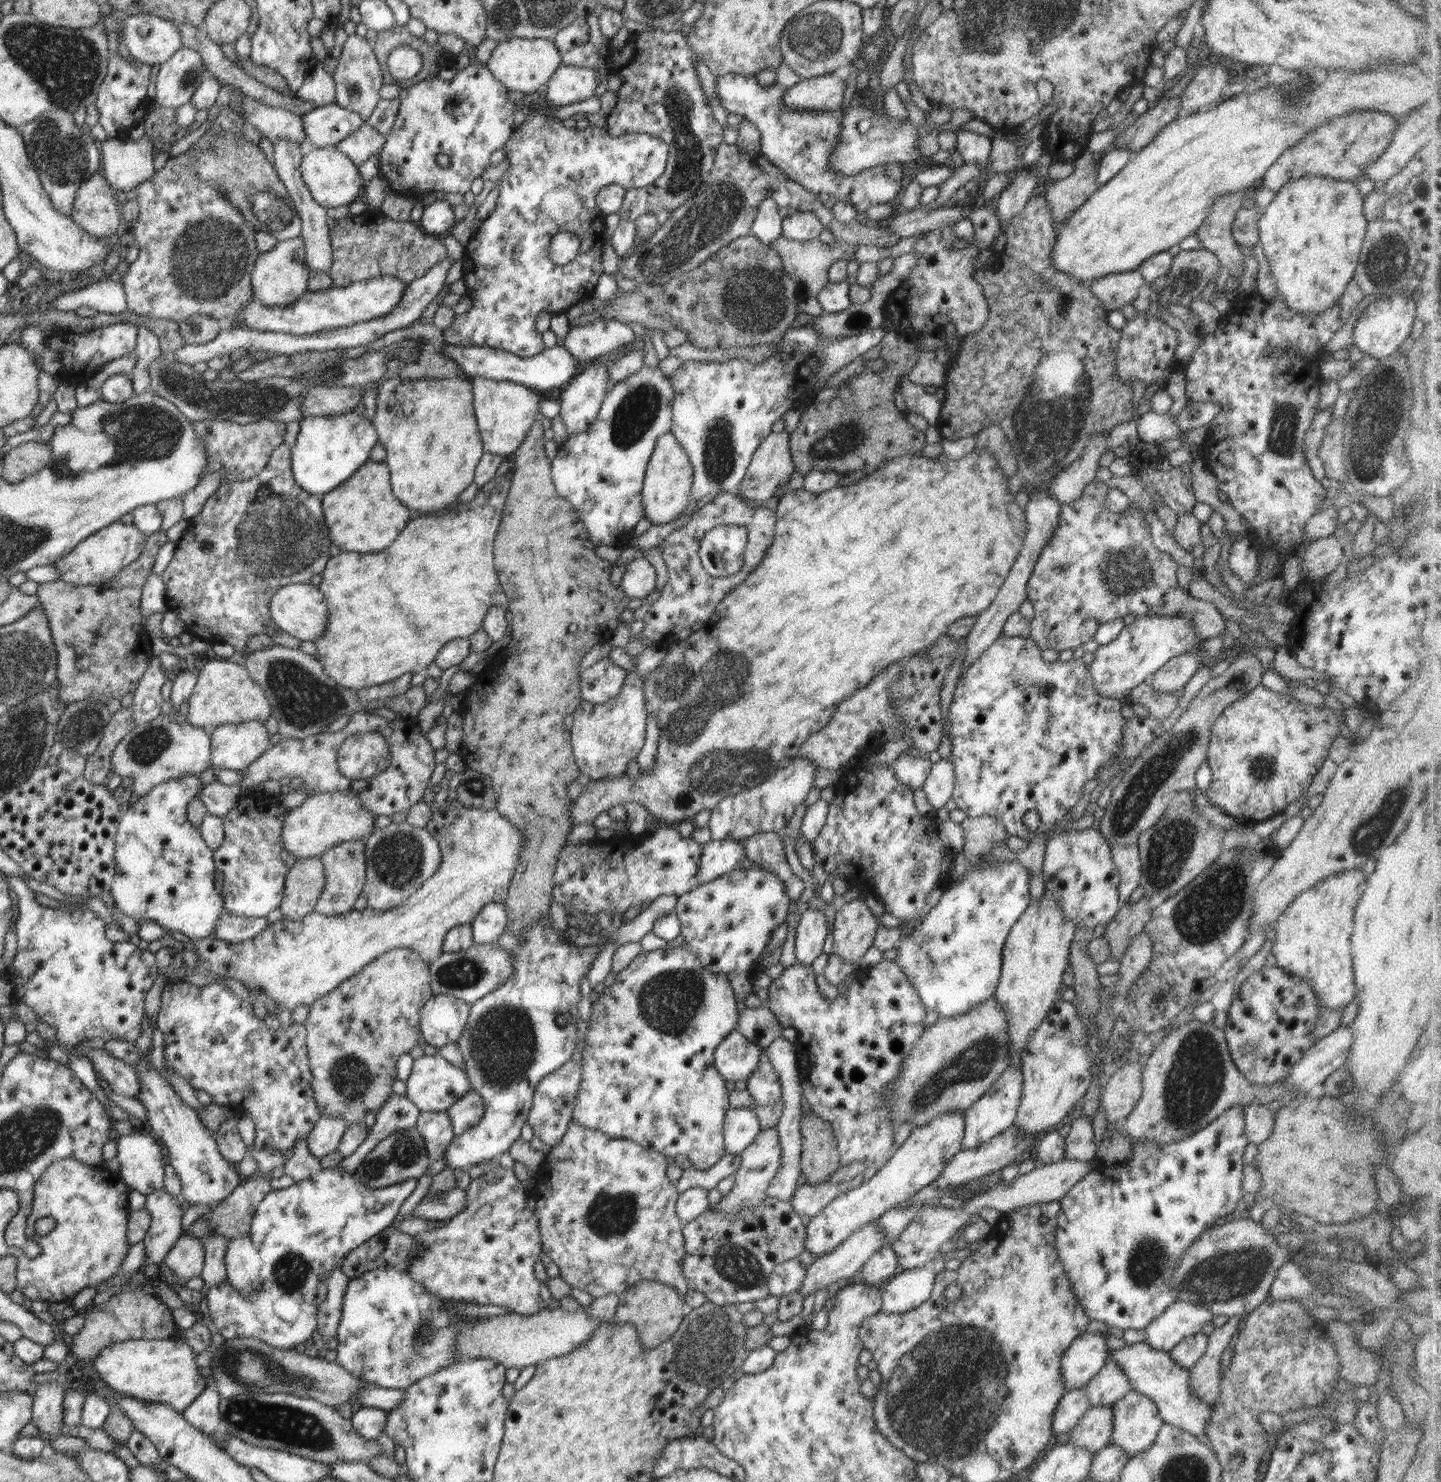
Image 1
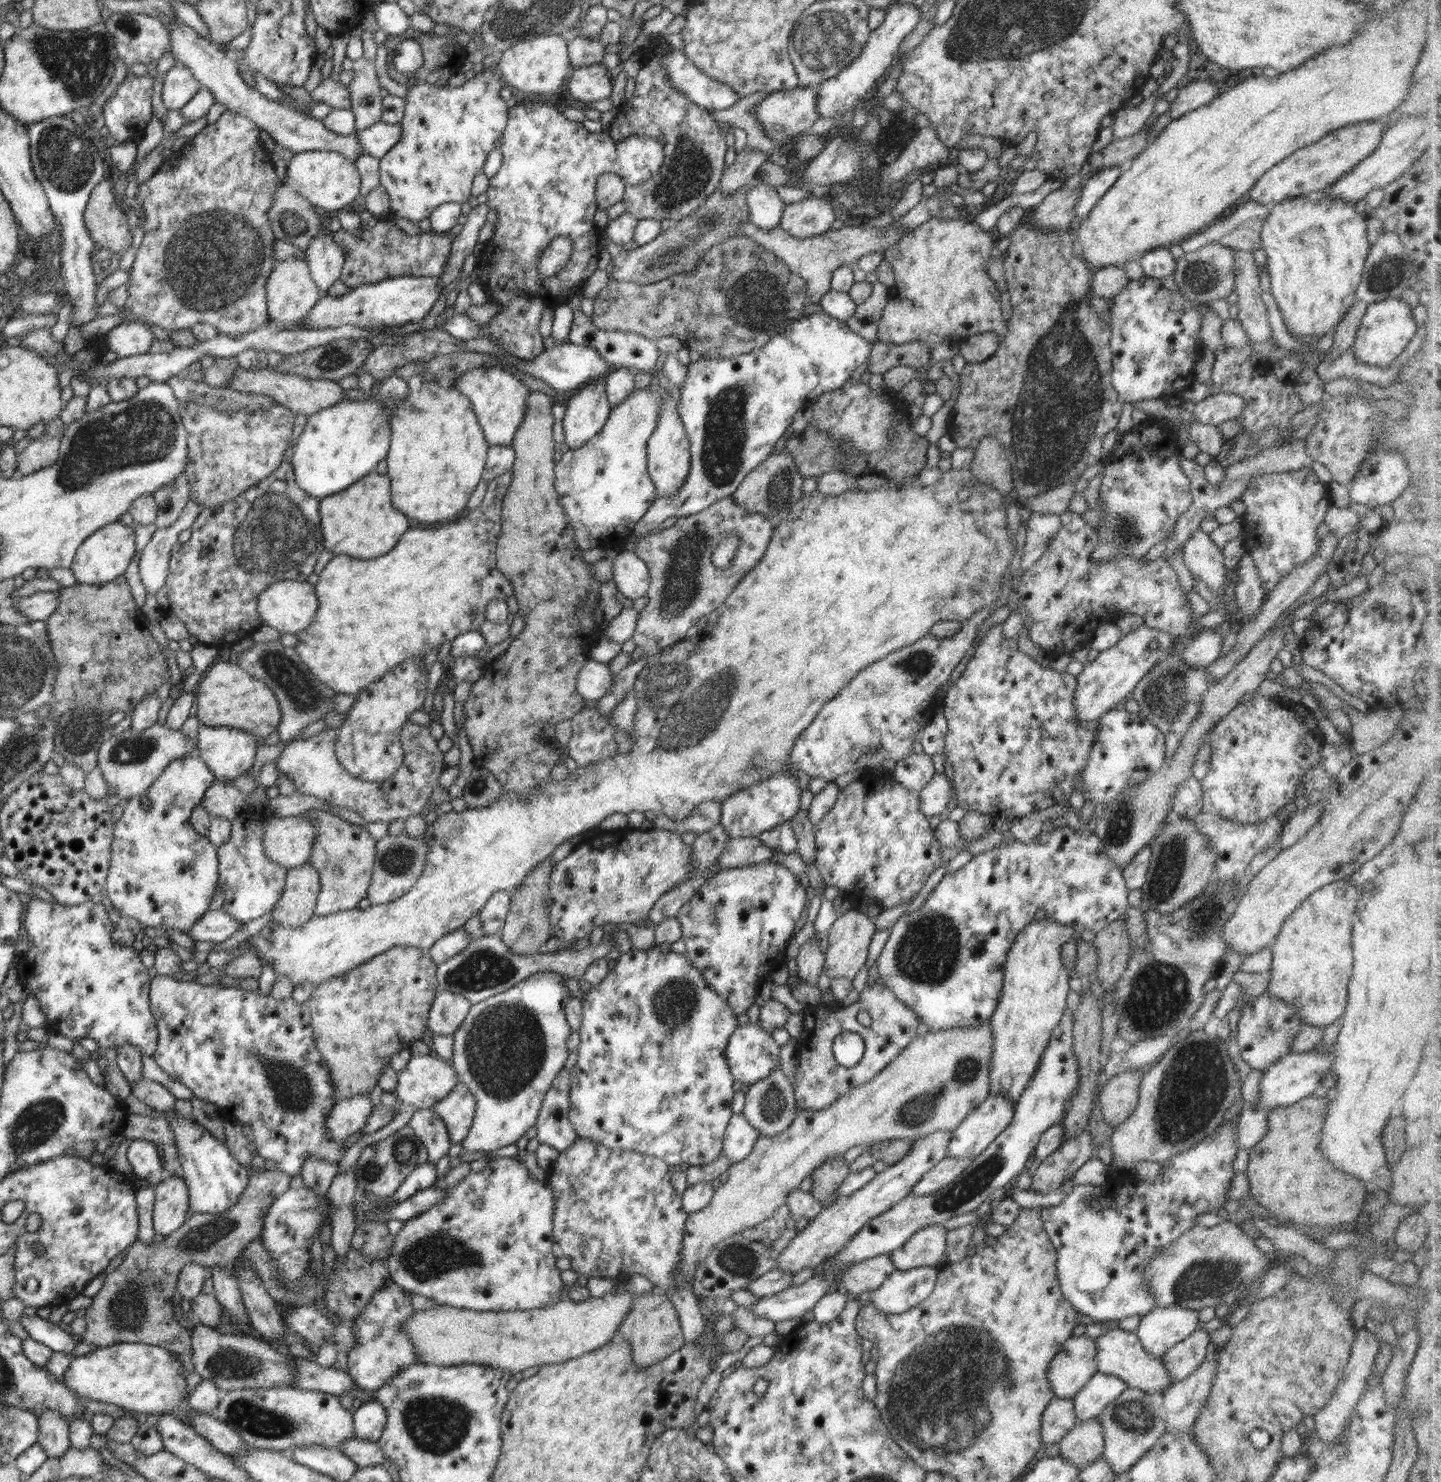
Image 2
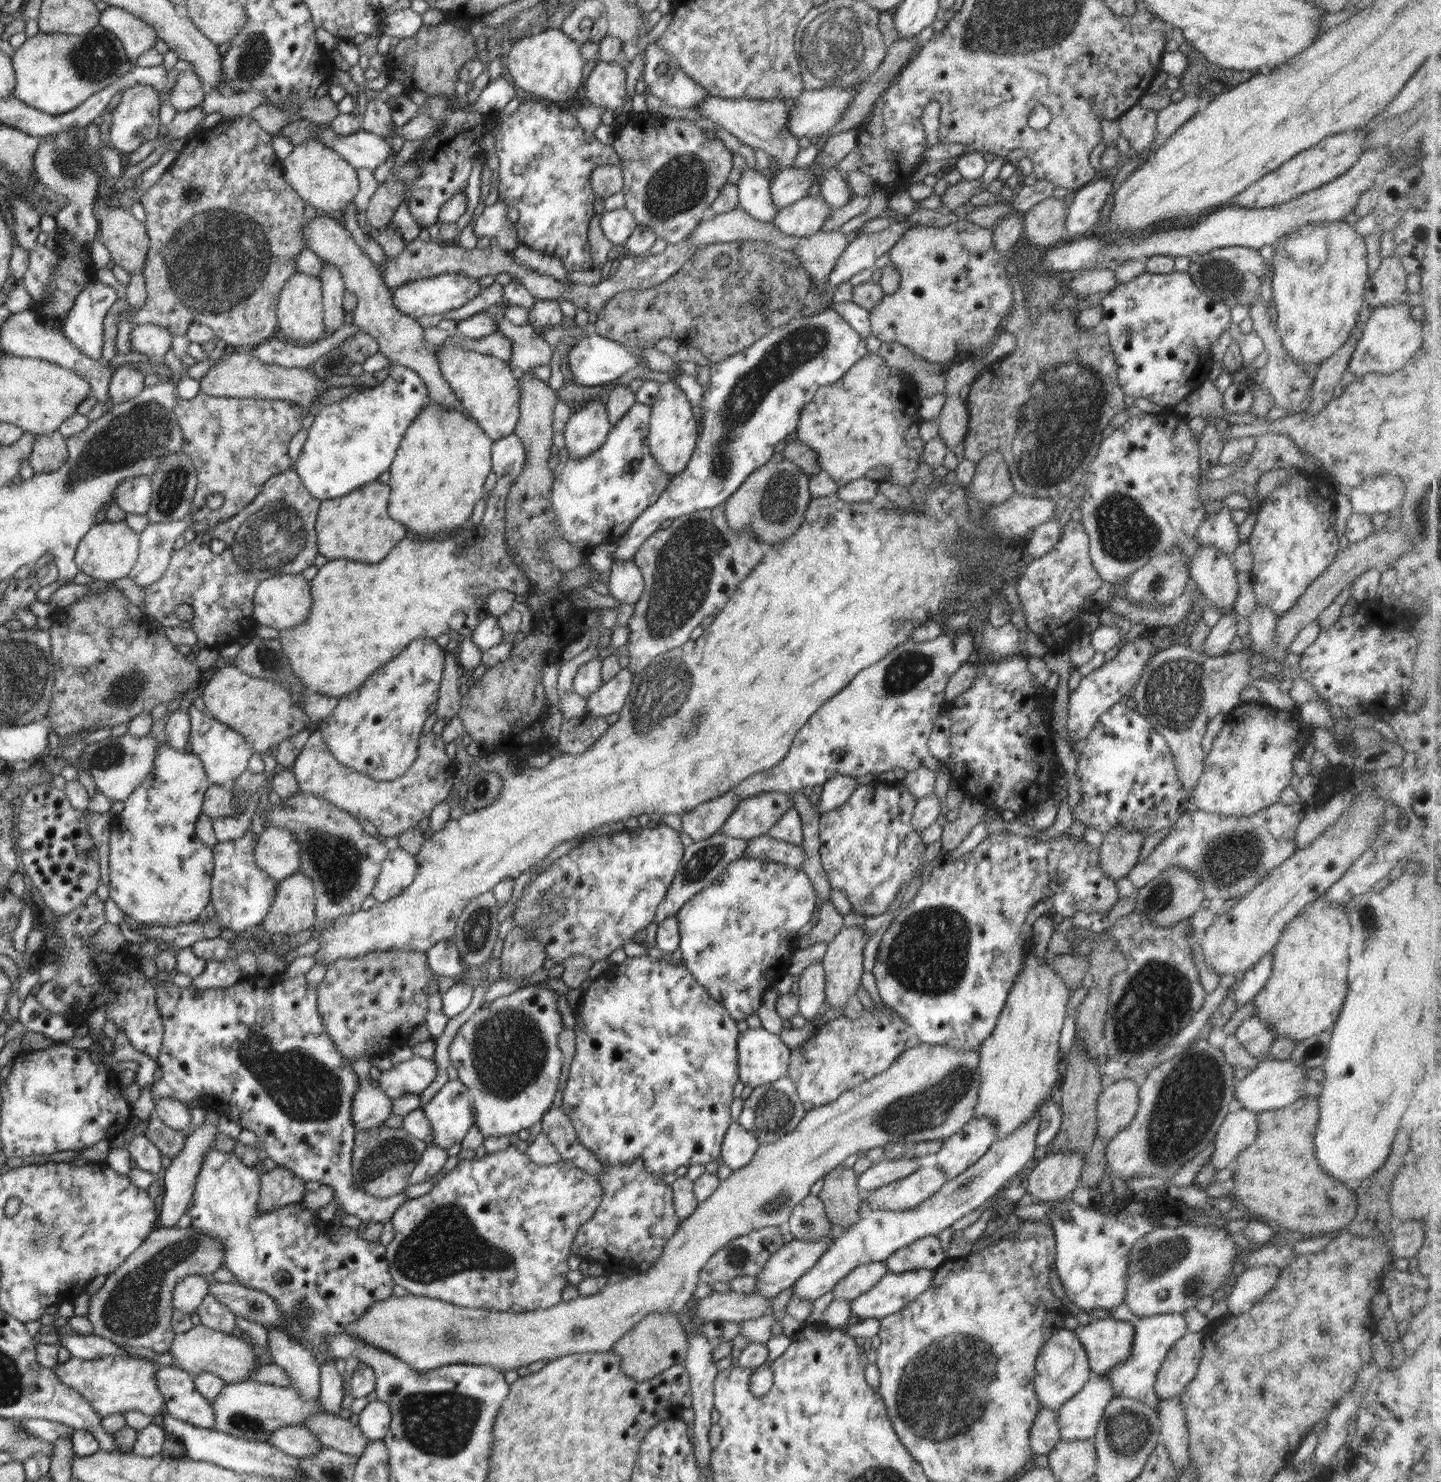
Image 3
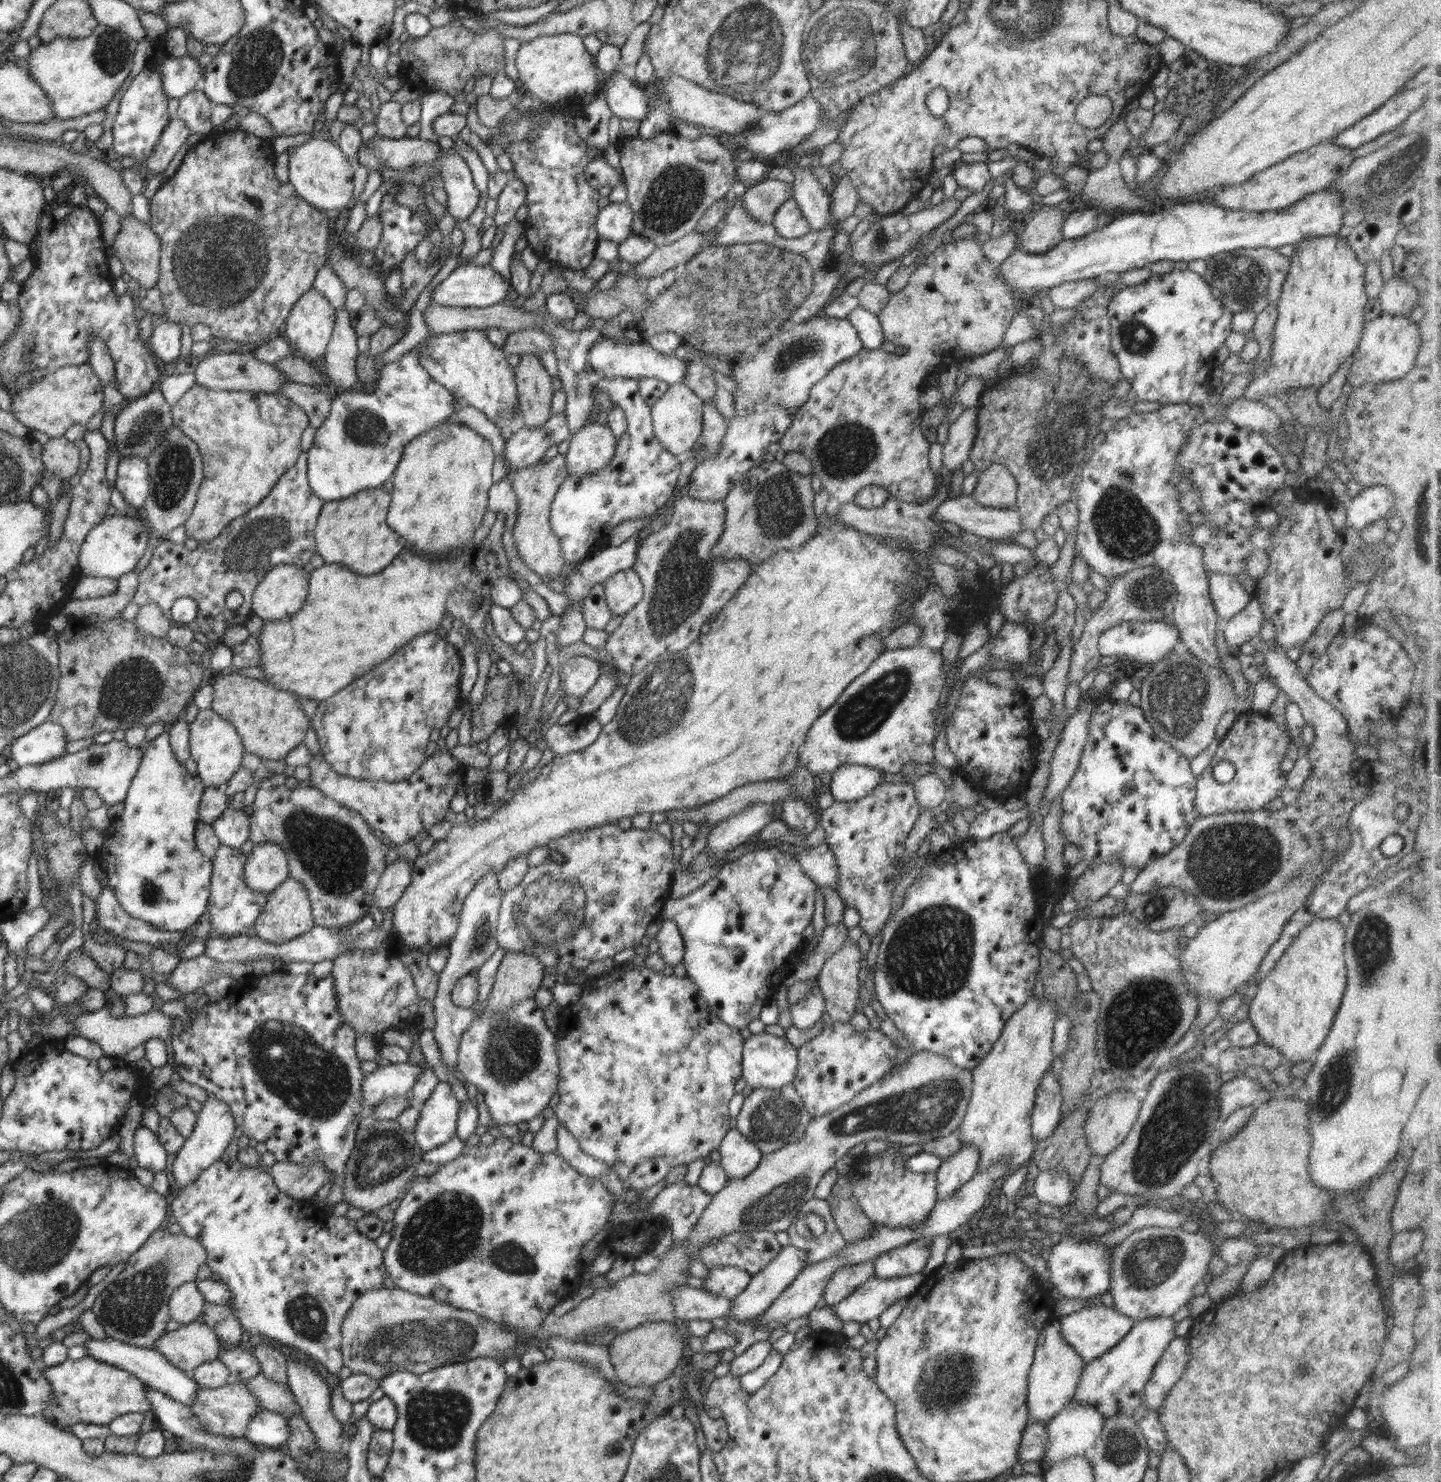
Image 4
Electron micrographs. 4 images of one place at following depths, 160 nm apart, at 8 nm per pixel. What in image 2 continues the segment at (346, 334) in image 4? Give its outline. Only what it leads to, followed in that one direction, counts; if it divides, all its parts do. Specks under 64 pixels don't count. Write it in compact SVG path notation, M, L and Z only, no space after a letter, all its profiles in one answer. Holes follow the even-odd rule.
M320 231L305 248L310 276L322 295L328 295L327 290L341 277L345 263L343 256L343 250L332 240L328 231Z

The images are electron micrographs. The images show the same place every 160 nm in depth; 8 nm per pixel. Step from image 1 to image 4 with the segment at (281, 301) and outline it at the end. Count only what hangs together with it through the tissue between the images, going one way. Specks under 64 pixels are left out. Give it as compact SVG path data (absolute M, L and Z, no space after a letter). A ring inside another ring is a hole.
M312 287L298 297L297 302L294 303L291 309L290 316L288 316L282 329L283 337L290 342L297 354L303 356L308 361L324 356L335 327L335 308L330 306L329 300L321 292L314 290L314 287Z

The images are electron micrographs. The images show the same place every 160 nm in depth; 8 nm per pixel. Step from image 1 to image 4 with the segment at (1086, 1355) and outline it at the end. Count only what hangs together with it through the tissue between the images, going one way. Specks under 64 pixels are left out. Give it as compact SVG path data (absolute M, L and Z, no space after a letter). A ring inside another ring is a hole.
M1054 1316L1038 1335L1030 1367L1027 1392L1030 1420L1039 1423L1052 1420L1072 1400L1085 1367L1083 1358L1063 1339L1058 1318Z

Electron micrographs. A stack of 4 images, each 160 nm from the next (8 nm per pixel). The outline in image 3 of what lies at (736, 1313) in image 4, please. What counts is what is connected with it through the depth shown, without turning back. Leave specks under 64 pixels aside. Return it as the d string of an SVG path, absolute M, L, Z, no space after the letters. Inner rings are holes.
M830 1237L821 1241L792 1239L781 1245L770 1256L762 1273L756 1276L757 1290L754 1293L772 1300L782 1289L792 1287L829 1250L831 1241Z

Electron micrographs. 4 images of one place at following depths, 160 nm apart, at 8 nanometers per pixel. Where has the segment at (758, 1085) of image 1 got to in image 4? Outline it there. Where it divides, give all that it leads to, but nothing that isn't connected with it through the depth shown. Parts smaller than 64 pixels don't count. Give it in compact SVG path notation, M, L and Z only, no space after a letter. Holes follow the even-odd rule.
M792 1084L777 1089L753 1089L749 1096L744 1097L737 1116L736 1130L754 1143L763 1154L768 1154L788 1143L801 1142L811 1118Z

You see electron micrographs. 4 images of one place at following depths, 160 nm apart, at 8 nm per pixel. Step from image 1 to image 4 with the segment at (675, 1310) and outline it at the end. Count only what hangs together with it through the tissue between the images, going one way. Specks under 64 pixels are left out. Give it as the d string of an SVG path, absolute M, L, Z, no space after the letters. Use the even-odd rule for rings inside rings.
M656 1321L617 1333L608 1347L610 1362L620 1383L628 1387L652 1387L672 1375L674 1368L681 1362L685 1345L684 1336L678 1334L673 1322Z

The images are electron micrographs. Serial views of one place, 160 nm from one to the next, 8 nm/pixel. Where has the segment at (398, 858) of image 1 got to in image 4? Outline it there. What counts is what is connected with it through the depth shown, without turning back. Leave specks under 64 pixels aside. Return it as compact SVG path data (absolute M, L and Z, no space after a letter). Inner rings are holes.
M399 858L387 864L374 891L373 905L385 911L394 906L402 896L405 888L411 883L411 867L404 859Z

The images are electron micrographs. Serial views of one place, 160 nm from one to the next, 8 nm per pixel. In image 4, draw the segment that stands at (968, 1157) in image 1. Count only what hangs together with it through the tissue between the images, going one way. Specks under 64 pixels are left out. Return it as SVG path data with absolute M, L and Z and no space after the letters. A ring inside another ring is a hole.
M890 1144L887 1151L884 1151L882 1159L878 1157L868 1159L866 1154L855 1155L855 1162L848 1172L853 1195L863 1213L876 1226L890 1225L892 1228L904 1228L919 1225L926 1220L937 1203L937 1176L933 1172L902 1171L902 1159L908 1156L891 1155L889 1151L894 1144Z

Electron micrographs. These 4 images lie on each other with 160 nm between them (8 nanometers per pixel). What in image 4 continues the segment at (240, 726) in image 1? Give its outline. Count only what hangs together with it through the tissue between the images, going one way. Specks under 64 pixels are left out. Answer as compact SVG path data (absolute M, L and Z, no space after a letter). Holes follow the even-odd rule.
M211 708L199 712L189 724L189 745L191 756L197 764L197 775L205 787L218 788L226 784L232 775L242 766L243 747L240 735L236 729Z

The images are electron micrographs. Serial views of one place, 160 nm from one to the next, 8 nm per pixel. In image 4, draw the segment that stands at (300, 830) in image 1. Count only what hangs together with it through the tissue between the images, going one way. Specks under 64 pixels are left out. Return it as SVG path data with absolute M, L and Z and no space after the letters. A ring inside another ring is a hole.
M255 844L245 862L246 884L264 894L278 888L289 877L286 853L277 844Z

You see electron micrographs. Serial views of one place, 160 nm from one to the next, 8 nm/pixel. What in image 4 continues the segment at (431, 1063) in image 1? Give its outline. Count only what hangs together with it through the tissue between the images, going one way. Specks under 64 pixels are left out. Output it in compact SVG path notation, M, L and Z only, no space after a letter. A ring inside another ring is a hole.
M380 1062L377 1070L362 1078L363 1118L372 1116L372 1106L383 1100L405 1096L420 1079L420 1073L420 1064Z

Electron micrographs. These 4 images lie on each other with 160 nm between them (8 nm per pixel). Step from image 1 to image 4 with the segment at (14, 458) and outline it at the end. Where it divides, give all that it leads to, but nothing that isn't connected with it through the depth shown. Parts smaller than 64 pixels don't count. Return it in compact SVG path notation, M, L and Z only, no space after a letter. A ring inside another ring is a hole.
M65 435L50 438L41 452L45 469L61 479L69 479L80 466L79 450Z

